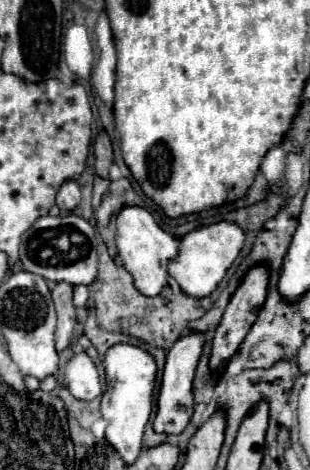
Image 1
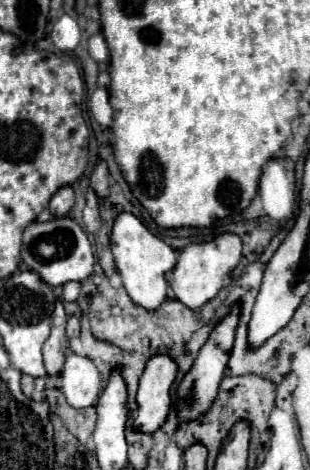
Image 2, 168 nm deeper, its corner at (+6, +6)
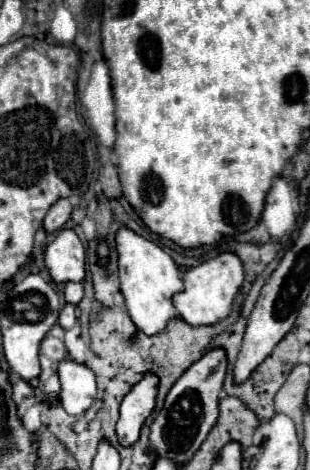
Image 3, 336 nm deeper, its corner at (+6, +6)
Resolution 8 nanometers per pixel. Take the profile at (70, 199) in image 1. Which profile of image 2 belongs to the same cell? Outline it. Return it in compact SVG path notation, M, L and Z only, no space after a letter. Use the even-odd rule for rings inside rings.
M65 185L51 197L49 211L53 213L53 217L65 217L69 213L69 209L73 207L73 201L75 201L73 189L69 185Z

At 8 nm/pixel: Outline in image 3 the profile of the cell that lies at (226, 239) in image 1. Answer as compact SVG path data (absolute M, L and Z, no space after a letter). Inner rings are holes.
M221 253L219 257L209 259L197 267L185 271L185 275L183 275L185 289L173 297L179 317L185 323L189 323L191 327L215 325L215 323L227 319L231 313L231 307L233 307L233 299L243 285L243 279L245 279L243 265L241 265L239 257L233 253Z

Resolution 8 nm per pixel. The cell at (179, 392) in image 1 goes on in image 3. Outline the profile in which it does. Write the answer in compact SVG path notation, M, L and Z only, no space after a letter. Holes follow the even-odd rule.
M147 373L123 399L119 409L119 419L115 425L119 445L129 447L139 439L139 431L143 421L151 415L155 409L155 397L157 397L157 385L159 379L153 373Z

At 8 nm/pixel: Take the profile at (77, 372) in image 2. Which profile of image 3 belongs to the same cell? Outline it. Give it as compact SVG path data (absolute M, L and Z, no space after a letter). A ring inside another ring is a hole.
M63 359L59 363L59 381L61 381L61 393L59 393L61 407L69 415L85 413L91 407L97 393L95 373L87 365Z

